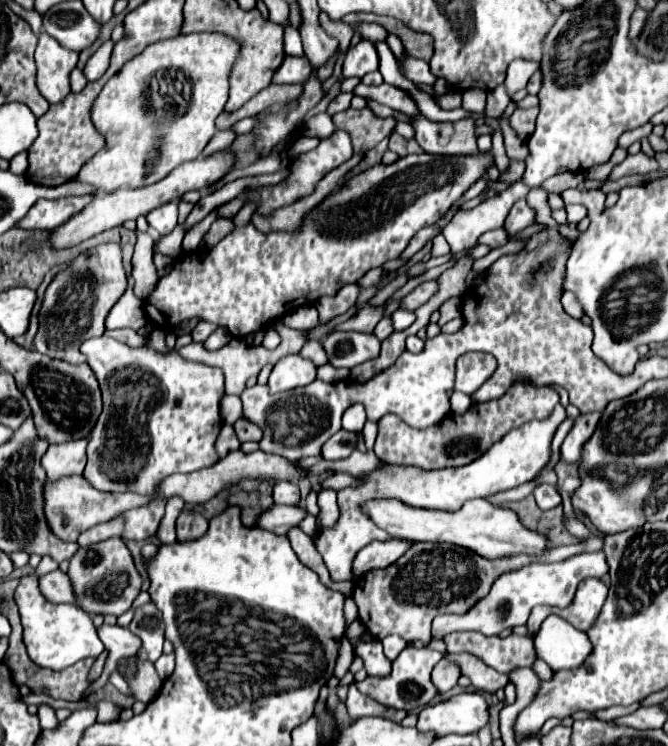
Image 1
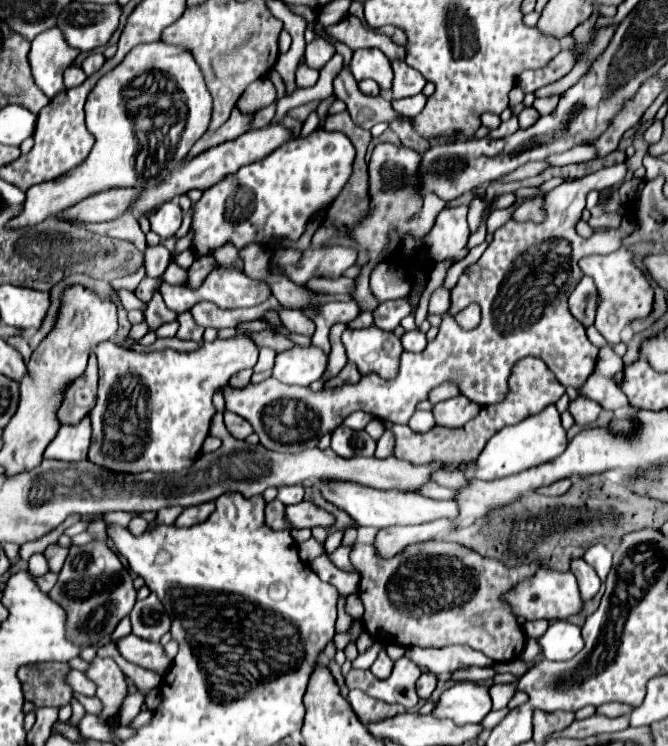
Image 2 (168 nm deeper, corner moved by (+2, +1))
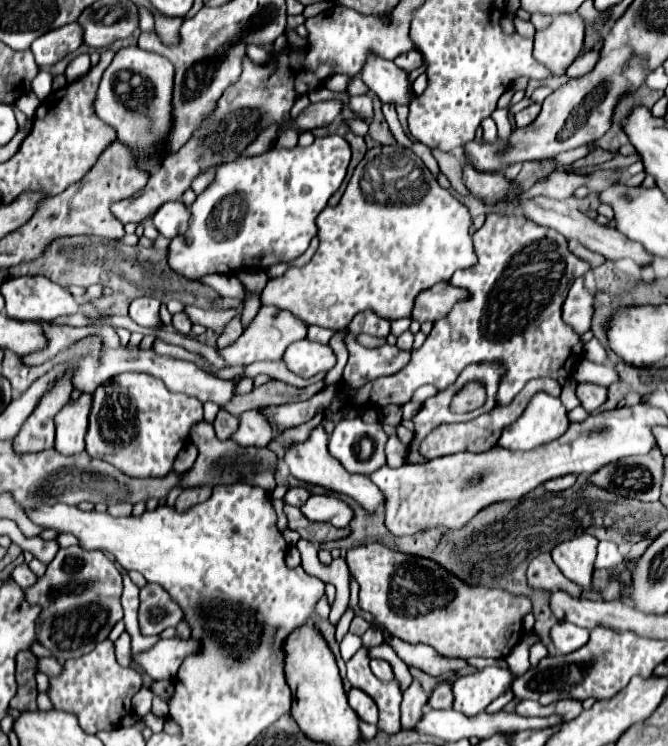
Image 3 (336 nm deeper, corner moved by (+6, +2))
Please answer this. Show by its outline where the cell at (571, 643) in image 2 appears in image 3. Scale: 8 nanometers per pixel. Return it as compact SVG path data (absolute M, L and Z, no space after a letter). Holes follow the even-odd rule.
M559 621L551 629L551 641L553 641L557 653L567 655L567 653L573 653L575 649L583 647L589 641L589 629L581 629L581 627L575 627L573 623Z

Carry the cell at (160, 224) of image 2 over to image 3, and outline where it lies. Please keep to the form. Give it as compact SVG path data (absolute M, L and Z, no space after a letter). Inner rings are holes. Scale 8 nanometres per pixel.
M167 201L153 215L153 223L163 237L173 239L175 235L183 233L183 229L187 229L189 211L181 201Z

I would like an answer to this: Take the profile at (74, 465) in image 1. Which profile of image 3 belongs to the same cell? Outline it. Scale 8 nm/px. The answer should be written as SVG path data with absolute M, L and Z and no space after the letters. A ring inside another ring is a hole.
M85 393L75 401L69 401L57 415L57 439L55 451L61 455L75 455L85 449L85 431L87 431L87 417L91 409L91 395Z

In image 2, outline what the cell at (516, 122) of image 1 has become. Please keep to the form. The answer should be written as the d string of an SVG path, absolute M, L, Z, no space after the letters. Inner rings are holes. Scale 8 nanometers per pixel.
M531 106L531 108L525 108L525 110L519 114L519 126L521 126L521 128L533 126L537 120L539 120L539 112L537 112L533 106Z

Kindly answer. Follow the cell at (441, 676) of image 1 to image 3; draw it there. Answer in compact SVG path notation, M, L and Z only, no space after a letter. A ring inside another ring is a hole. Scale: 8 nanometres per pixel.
M415 679L409 689L403 693L403 707L401 707L401 725L407 729L413 729L413 725L419 721L421 709L427 703L427 695L421 687L421 683Z

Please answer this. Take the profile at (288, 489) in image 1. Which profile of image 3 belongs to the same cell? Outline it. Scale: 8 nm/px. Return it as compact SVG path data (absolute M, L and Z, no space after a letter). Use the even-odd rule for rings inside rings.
M291 487L291 489L287 489L283 501L289 503L289 505L297 505L297 507L299 507L303 501L309 499L309 495L311 495L311 493L309 493L305 487Z

